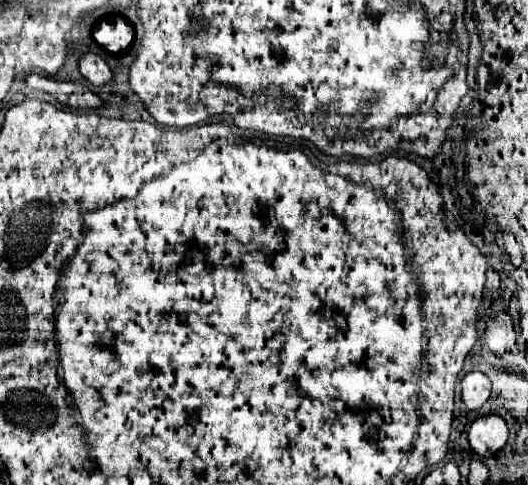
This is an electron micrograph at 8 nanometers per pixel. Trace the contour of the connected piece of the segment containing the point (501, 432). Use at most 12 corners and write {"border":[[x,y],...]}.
{"border":[[496,414],[476,418],[468,430],[480,458],[506,444],[508,426]]}

